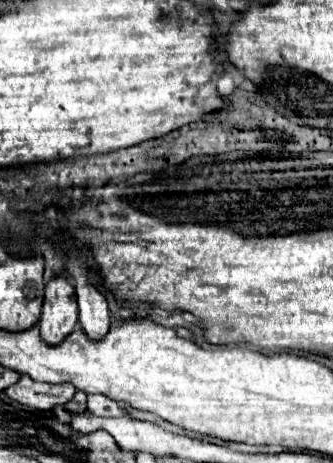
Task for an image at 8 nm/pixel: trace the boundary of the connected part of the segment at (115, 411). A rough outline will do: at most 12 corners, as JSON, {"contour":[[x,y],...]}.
{"contour":[[87,394],[95,416],[123,416],[125,408],[103,394]]}

